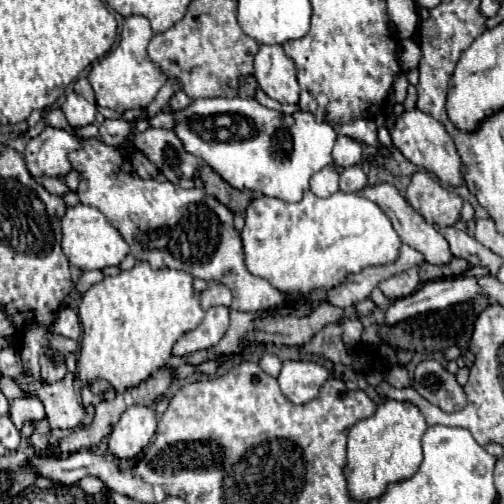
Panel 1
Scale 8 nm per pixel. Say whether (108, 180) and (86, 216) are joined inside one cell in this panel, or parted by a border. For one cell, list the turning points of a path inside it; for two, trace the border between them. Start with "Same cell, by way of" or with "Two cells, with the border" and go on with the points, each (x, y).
Two cells, with the border (80, 203), (96, 207), (106, 215), (108, 222), (118, 230), (120, 236), (124, 237), (126, 244), (129, 246), (129, 254)

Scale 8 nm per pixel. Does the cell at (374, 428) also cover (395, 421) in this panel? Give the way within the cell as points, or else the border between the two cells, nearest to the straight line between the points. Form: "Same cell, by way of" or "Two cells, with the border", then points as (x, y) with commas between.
Same cell, by way of (383, 416)

